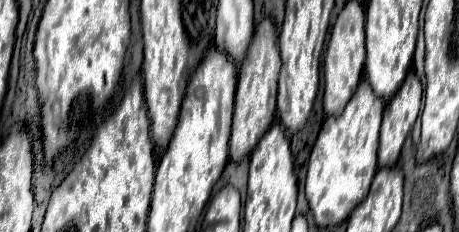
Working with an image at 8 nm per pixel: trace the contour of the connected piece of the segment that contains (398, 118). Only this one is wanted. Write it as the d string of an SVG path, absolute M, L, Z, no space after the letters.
M408 72L404 84L388 102L380 128L380 148L378 148L378 166L394 166L400 148L412 130L412 124L420 110L422 84L414 72Z

